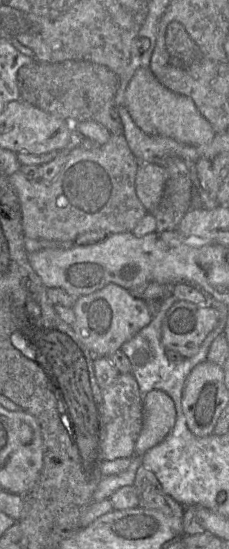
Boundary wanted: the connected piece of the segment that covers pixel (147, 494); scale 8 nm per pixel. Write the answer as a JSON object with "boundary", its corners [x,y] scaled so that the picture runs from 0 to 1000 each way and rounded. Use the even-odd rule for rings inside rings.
{"boundary":[[[624,847],[594,860],[581,885],[603,902],[611,923],[690,929],[738,940],[799,942],[808,923],[729,902],[677,863]]]}

